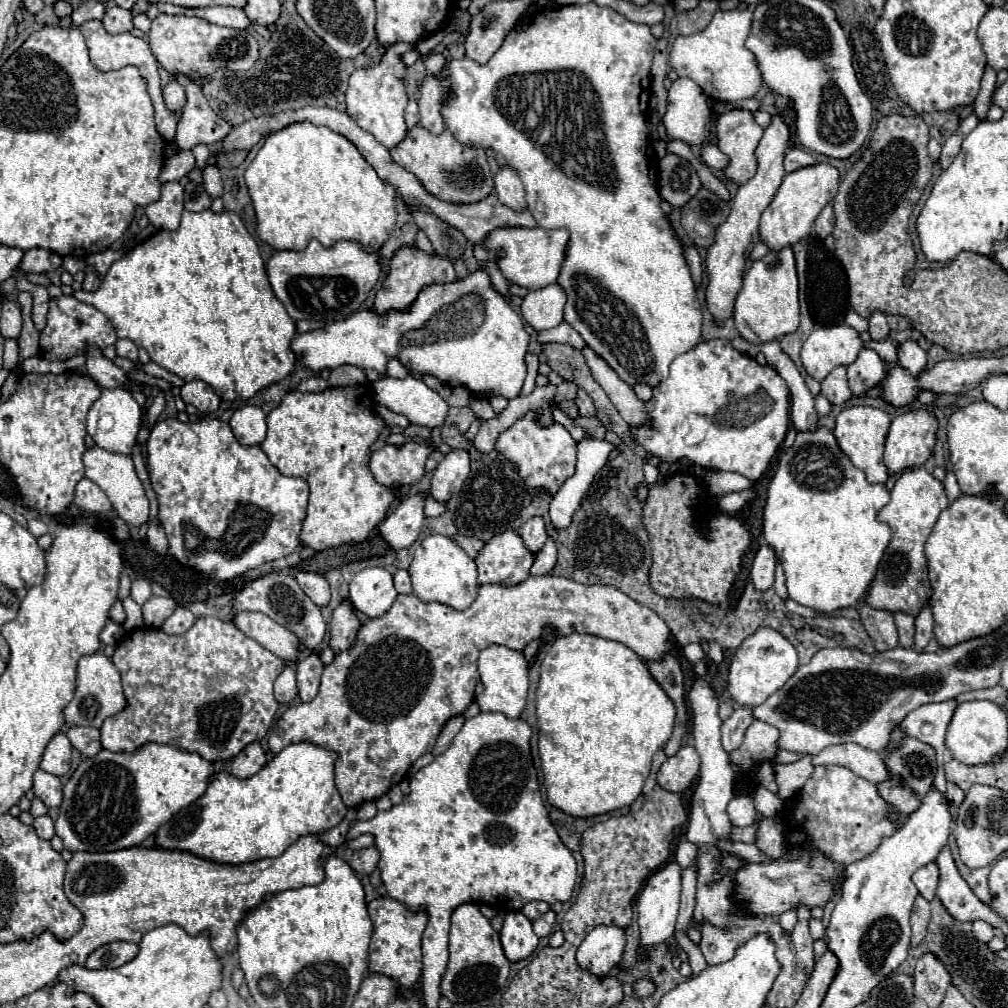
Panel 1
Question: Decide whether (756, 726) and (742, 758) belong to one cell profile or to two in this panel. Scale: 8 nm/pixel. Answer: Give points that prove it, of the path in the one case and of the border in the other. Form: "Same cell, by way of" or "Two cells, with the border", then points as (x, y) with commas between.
Same cell, by way of (749, 742)

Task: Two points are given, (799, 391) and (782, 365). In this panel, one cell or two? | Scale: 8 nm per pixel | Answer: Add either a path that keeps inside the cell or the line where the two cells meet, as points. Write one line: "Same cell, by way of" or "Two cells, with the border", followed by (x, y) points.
Same cell, by way of (795, 378)

